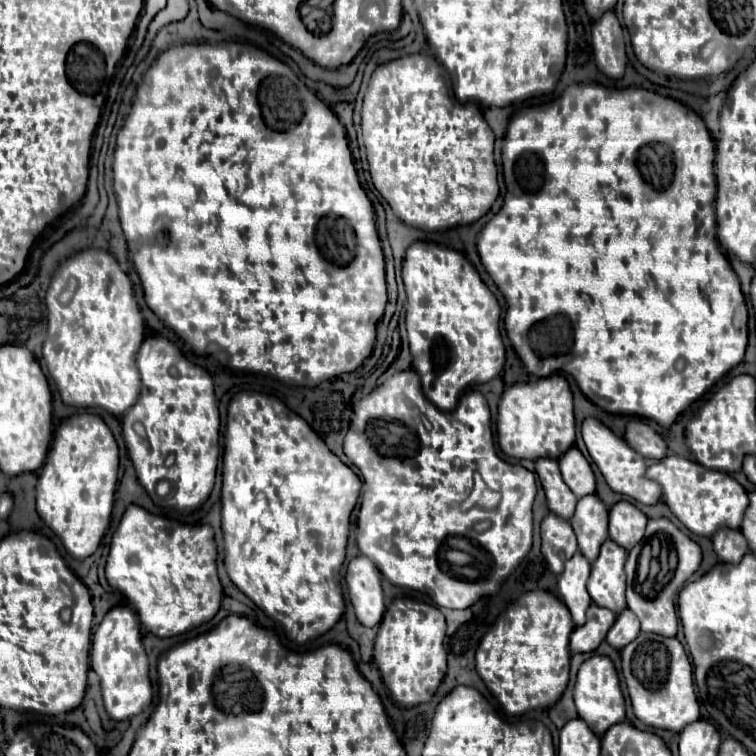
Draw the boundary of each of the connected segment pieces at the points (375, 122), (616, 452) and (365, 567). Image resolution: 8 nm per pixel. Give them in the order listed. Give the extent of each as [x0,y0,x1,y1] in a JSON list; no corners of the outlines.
[[356,54,499,230],[581,418,661,504],[345,554,385,626]]

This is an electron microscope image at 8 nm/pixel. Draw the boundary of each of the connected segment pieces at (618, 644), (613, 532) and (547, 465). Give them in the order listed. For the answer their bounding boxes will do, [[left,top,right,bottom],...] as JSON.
[[607,608,641,650],[609,502,647,550],[535,458,577,520]]

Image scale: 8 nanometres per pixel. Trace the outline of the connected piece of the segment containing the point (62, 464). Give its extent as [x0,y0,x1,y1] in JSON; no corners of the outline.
[37,414,119,560]

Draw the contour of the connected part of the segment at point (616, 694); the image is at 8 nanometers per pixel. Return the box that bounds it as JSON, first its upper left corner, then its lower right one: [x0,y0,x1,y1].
[573,656,625,736]

